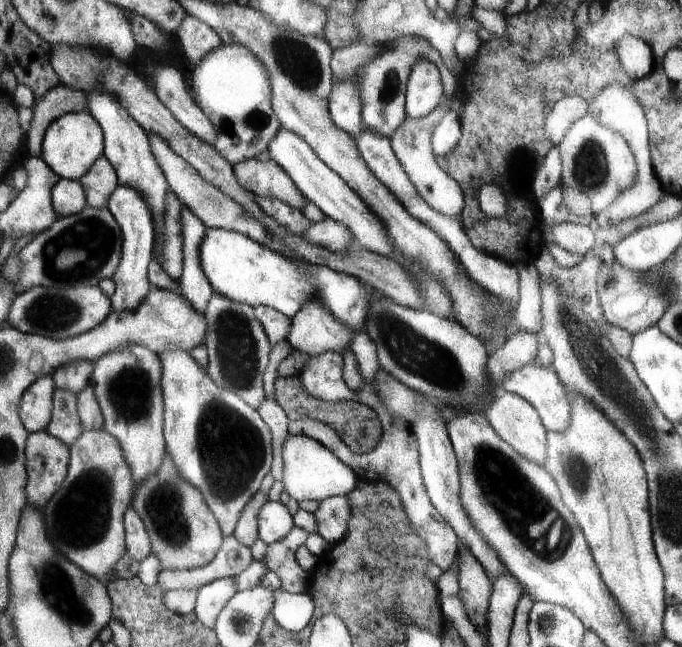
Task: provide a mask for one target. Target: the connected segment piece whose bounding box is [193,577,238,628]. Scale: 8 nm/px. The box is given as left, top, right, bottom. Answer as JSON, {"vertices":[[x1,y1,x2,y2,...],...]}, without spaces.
{"vertices":[[230,577,216,580,197,591,194,616,208,628,215,628,215,621,226,602,237,592]]}

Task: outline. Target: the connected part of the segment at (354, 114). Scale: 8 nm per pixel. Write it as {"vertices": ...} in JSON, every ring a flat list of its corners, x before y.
{"vertices":[[355,78,334,82,329,108,330,118,341,130,352,135,354,140,362,134,362,98,358,96]]}

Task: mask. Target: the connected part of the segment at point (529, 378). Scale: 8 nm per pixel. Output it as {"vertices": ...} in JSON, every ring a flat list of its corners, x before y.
{"vertices":[[534,363,515,373,505,375,501,385,506,391,526,398,537,408,542,423,545,424,545,430,564,432,570,426,570,405,568,398,566,398,564,384,561,383,560,376,553,370,548,370,548,368,540,367]]}

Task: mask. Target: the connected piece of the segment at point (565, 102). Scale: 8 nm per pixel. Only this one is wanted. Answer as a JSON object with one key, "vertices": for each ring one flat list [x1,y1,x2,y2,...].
{"vertices":[[567,95,552,106,552,111,546,116,546,128,544,130,556,132,556,136,553,136,555,145,558,145,560,140,564,138,564,134,568,132,568,128,574,120,587,114,589,105,582,96]]}

